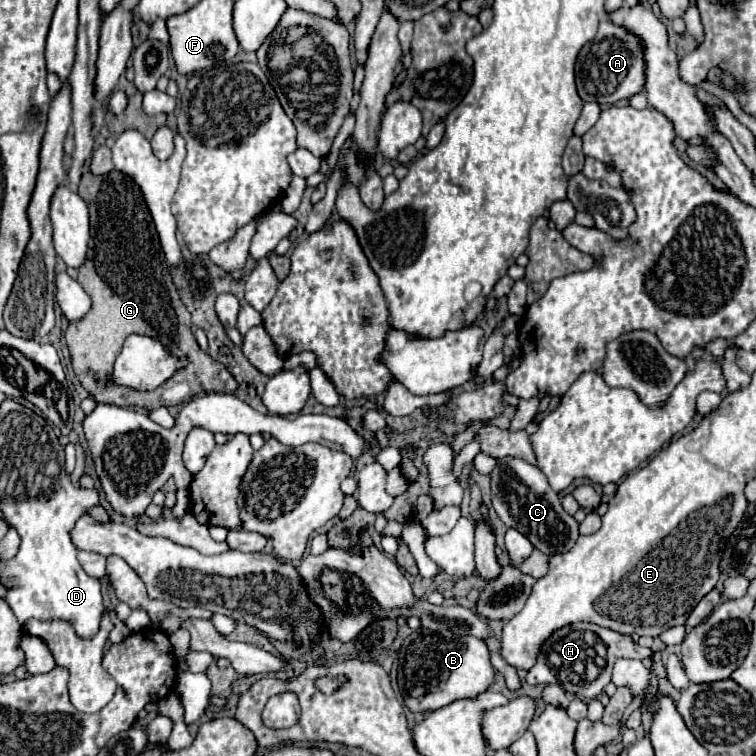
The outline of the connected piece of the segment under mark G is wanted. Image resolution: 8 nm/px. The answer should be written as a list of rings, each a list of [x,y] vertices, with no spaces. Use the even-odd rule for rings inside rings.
[[[85,171],[83,179],[79,183],[79,195],[89,207],[91,241],[89,241],[87,261],[79,267],[79,279],[77,281],[81,283],[85,293],[91,297],[93,305],[91,305],[91,311],[81,321],[69,323],[67,333],[65,333],[65,341],[67,341],[69,353],[71,353],[73,371],[75,371],[77,379],[81,381],[83,389],[97,403],[109,403],[109,405],[117,405],[117,407],[143,407],[143,409],[149,409],[149,411],[157,409],[157,407],[183,405],[183,403],[189,401],[189,397],[193,399],[199,393],[235,393],[239,385],[233,379],[233,375],[225,369],[225,365],[211,359],[197,345],[197,341],[193,337],[193,331],[191,331],[191,327],[193,327],[191,315],[187,315],[187,309],[185,307],[173,307],[171,271],[169,271],[167,263],[157,257],[157,247],[161,247],[159,235],[155,231],[155,225],[153,225],[149,209],[143,201],[143,195],[141,195],[139,187],[133,183],[133,179],[119,173],[119,171],[111,171],[109,175],[103,175],[103,177],[97,177],[91,171]],[[117,239],[137,239],[137,253],[135,253],[135,241],[117,241]],[[129,335],[147,335],[147,337],[159,339],[171,355],[185,357],[189,361],[187,367],[179,369],[173,377],[169,377],[155,391],[137,391],[137,389],[131,389],[131,387],[115,385],[111,381],[113,363],[115,363],[117,355],[121,353],[125,337],[129,337]]]

